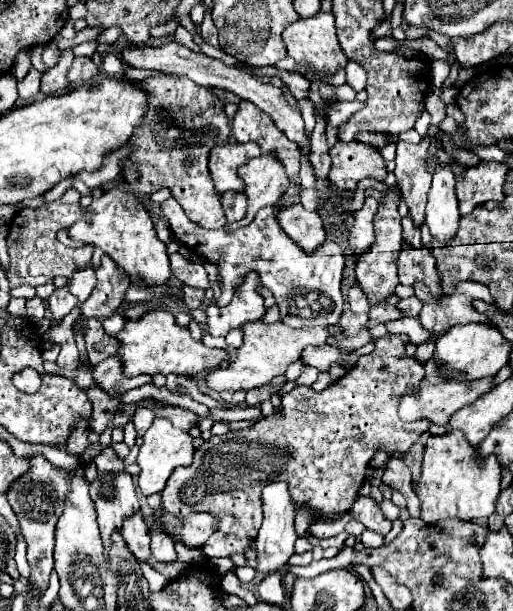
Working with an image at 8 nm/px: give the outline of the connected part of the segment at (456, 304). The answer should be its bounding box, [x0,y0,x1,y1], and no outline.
[414,281,494,335]

